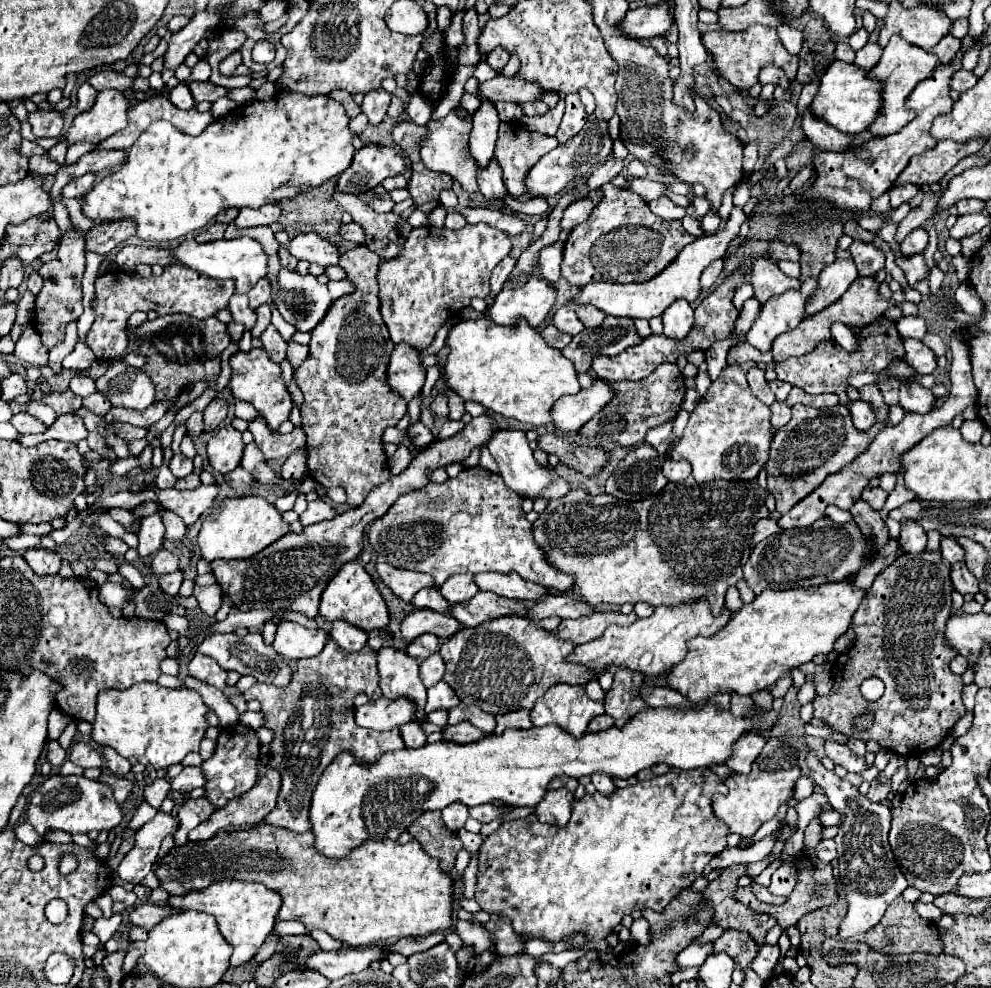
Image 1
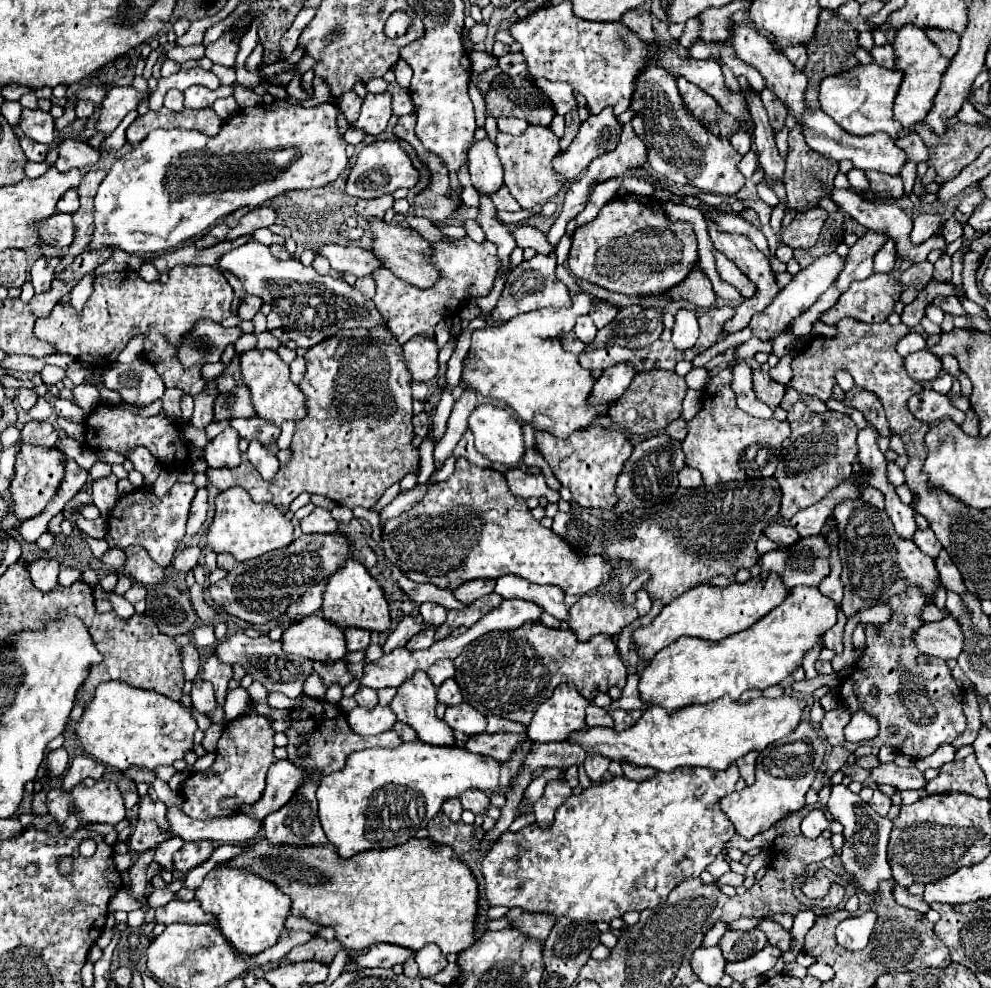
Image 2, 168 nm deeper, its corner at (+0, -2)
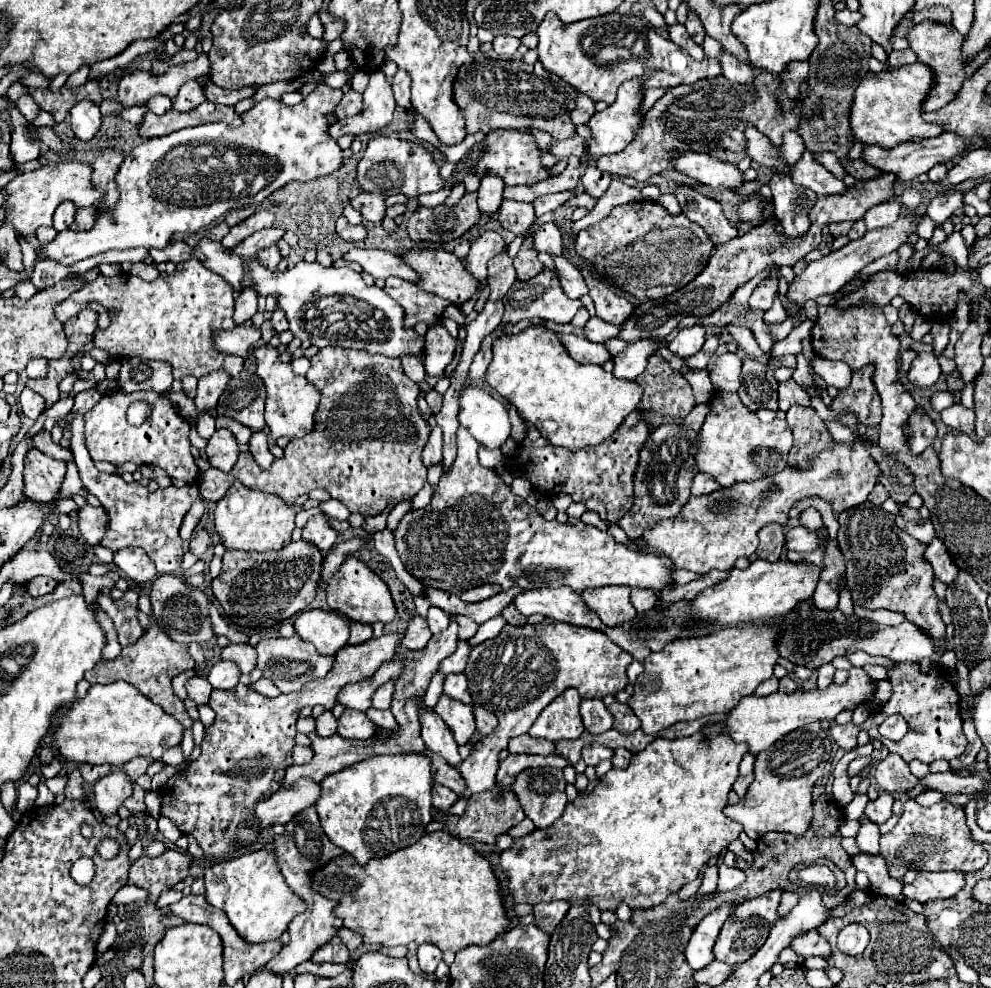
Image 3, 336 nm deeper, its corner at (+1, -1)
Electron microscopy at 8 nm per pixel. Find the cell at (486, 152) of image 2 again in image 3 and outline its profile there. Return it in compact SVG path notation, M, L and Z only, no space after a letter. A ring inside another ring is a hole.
M486 175L478 189L478 209L486 215L496 213L500 209L500 201L504 201L502 191L504 191L504 181L500 177Z

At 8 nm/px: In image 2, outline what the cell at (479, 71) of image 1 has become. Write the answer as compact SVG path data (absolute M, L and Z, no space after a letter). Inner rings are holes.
M515 53L515 58L514 58L515 62L514 62L514 66L512 66L511 68L507 69L507 74L510 77L514 77L517 75L525 75L527 74L527 66L525 64L525 58L522 55L522 53Z

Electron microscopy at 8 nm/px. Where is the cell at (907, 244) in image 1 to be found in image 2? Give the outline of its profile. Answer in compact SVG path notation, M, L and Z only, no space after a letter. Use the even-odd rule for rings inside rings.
M921 214L913 220L913 230L911 230L911 242L921 244L927 238L933 236L941 226L941 218L937 214Z

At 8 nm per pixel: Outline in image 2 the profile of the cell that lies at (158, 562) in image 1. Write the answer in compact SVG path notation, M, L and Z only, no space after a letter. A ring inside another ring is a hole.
M189 546L189 548L181 550L181 552L177 552L177 556L173 560L173 568L177 572L189 572L197 564L199 554L201 554L201 550L197 546Z

